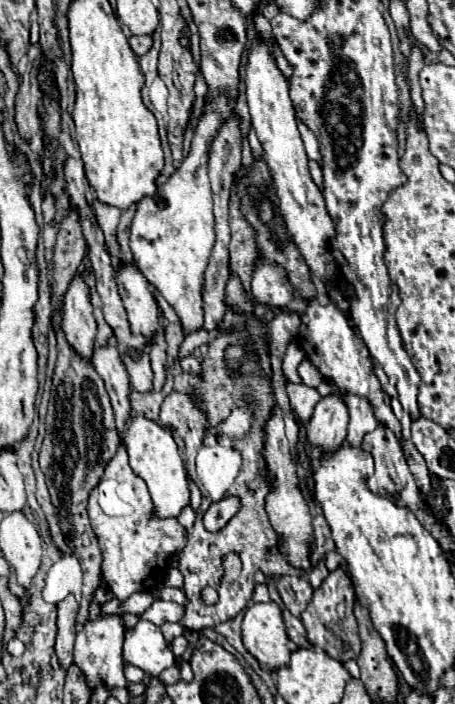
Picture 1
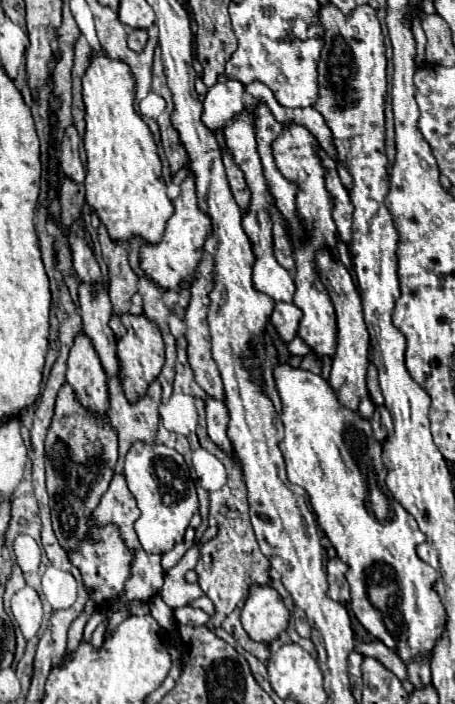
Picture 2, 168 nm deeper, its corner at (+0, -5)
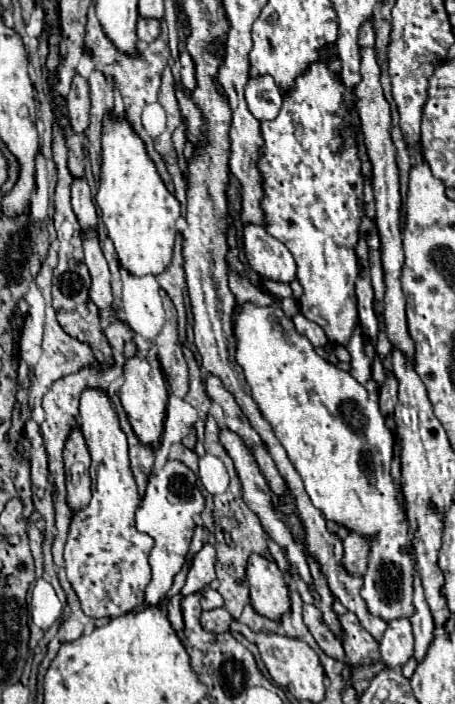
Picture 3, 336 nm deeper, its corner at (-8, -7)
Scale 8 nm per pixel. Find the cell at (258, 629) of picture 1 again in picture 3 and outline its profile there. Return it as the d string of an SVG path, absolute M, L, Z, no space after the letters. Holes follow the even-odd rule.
M253 553L247 561L247 583L251 589L251 605L259 615L281 619L289 609L289 589L283 573L271 557Z

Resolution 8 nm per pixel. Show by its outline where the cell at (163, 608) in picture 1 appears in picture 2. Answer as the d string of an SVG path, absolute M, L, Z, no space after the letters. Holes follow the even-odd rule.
M187 605L173 609L173 617L179 625L205 625L209 621L207 613L203 613L201 609L187 607Z

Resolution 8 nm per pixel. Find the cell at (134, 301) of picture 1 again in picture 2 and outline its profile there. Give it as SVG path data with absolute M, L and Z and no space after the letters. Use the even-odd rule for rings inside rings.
M123 313L121 321L127 327L127 333L117 343L117 355L121 359L119 377L123 379L123 389L127 393L127 399L137 401L145 393L147 385L159 375L159 369L163 367L163 337L155 321L151 321L147 315Z

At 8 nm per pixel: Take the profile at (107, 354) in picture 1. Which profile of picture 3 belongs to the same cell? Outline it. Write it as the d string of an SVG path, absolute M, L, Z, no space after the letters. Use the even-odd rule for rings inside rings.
M81 229L81 241L85 251L85 265L91 273L91 299L95 299L95 305L99 311L103 311L103 319L111 319L111 275L107 261L101 253L97 233L95 229Z

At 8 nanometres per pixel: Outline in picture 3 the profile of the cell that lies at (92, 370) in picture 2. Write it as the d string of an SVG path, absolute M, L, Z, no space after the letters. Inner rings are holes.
M83 391L79 423L91 453L91 501L73 515L65 543L65 569L85 615L115 619L143 603L145 587L151 581L147 559L153 539L135 529L135 511L141 497L129 467L127 437L117 423L117 413L107 393Z

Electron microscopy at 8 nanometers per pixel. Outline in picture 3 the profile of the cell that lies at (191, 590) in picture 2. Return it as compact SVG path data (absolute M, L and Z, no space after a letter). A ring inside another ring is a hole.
M205 587L205 589L203 589L201 607L203 607L205 611L209 611L209 609L217 609L217 607L223 607L223 597L221 597L217 591L213 591L211 587Z

